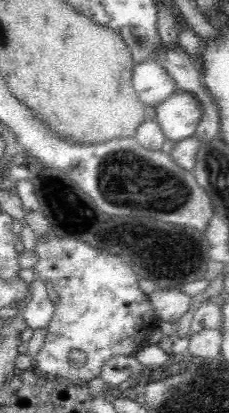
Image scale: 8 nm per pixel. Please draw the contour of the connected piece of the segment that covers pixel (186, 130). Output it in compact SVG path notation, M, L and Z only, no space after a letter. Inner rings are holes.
M180 91L172 93L155 112L165 137L178 143L195 136L202 122L204 106L192 92Z

